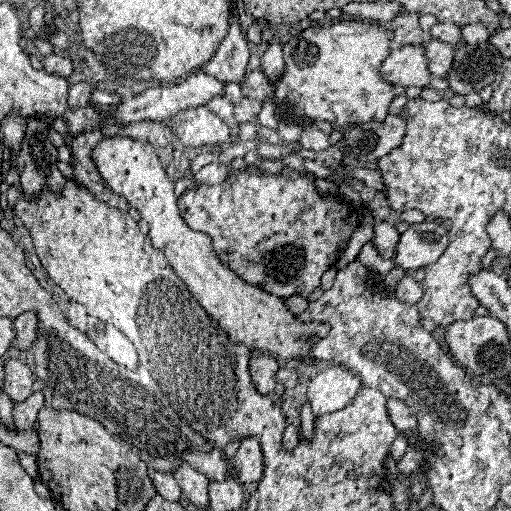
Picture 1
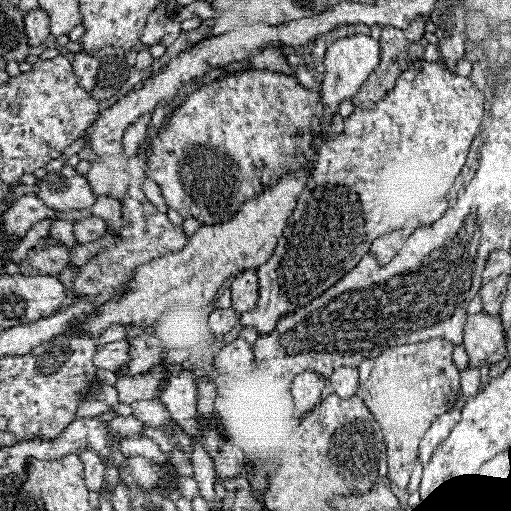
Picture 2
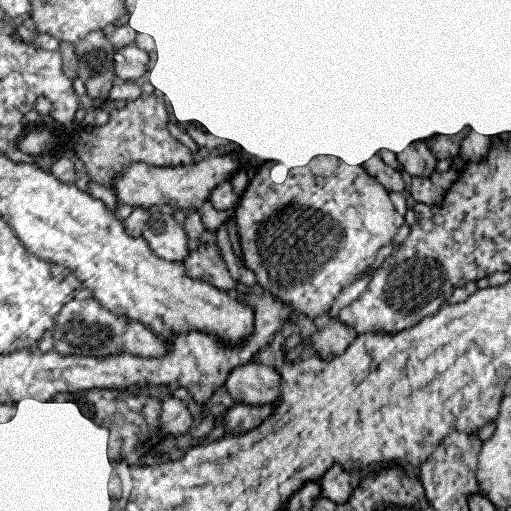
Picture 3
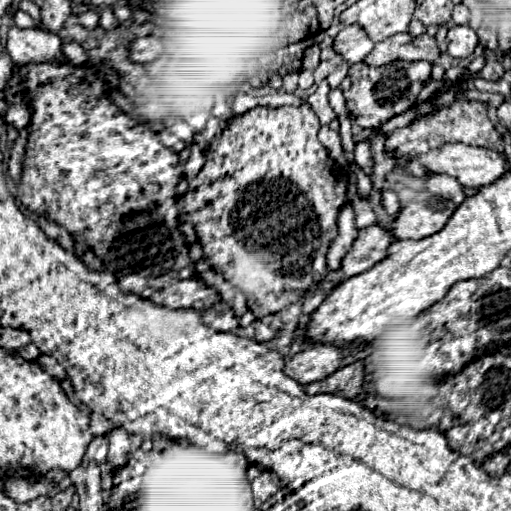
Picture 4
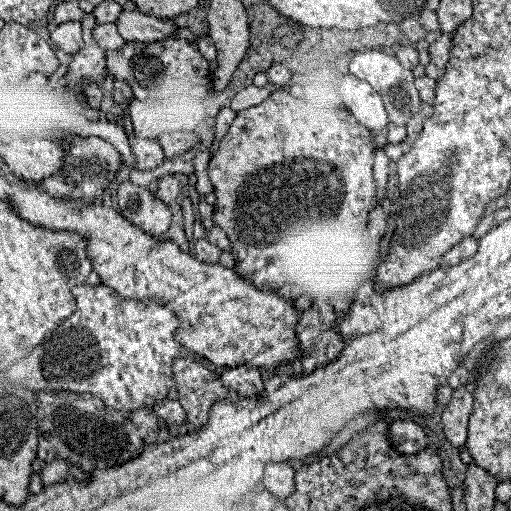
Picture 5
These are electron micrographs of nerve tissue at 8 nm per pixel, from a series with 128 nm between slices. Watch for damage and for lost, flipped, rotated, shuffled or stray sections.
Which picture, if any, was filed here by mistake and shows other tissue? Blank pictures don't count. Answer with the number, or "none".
none

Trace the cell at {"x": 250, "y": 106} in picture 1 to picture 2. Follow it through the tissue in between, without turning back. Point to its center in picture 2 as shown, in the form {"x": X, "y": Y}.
{"x": 198, "y": 9}

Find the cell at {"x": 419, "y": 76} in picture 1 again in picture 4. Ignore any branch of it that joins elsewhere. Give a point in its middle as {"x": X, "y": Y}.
{"x": 437, "y": 8}

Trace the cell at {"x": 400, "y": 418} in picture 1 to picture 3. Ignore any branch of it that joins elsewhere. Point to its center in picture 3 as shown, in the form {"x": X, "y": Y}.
{"x": 175, "y": 418}

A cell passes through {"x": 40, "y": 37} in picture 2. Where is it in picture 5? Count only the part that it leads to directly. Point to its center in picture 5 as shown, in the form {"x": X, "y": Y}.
{"x": 68, "y": 37}

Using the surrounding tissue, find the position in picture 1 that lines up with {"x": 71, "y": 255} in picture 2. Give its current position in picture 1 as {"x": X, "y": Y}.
{"x": 419, "y": 303}

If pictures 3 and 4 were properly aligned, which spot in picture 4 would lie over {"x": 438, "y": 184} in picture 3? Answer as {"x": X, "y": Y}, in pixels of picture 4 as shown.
{"x": 157, "y": 140}

